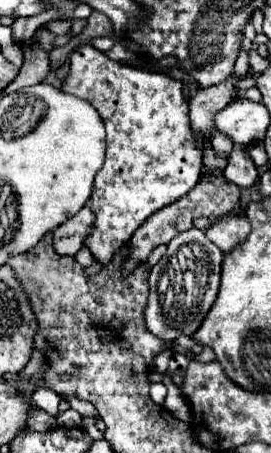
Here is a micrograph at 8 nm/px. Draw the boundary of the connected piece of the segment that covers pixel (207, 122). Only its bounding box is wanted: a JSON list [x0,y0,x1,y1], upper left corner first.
[190,78,234,138]

